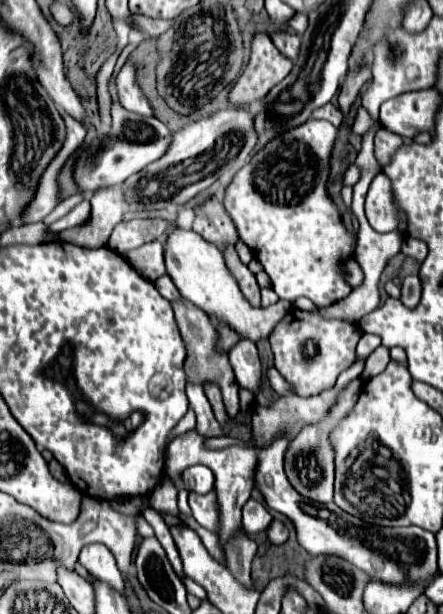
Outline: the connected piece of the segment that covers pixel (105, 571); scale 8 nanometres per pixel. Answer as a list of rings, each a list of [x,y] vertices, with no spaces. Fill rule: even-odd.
[[[92,543],[82,547],[80,559],[78,559],[96,579],[106,581],[114,591],[118,591],[122,597],[126,597],[126,587],[124,579],[116,567],[114,555],[102,545],[102,543]]]

